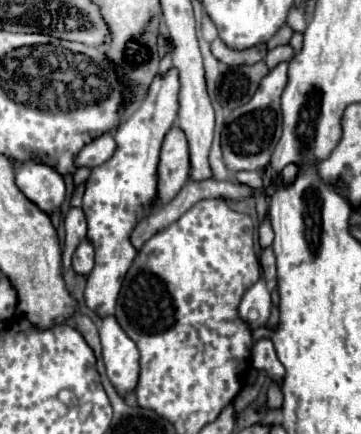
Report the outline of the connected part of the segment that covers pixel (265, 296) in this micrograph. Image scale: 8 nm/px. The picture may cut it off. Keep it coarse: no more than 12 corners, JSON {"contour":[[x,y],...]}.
{"contour":[[264,279],[254,283],[238,305],[250,329],[270,317],[270,291]]}

